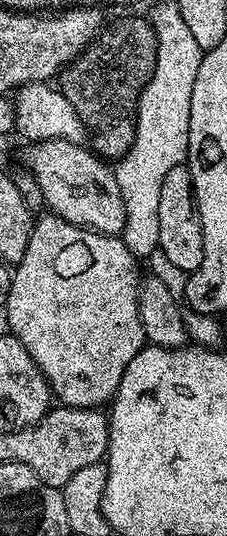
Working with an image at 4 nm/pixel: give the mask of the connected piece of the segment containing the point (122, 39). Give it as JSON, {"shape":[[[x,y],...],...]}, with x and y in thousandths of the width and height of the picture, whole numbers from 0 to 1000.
{"shape":[[[652,32],[533,34],[520,41],[485,39],[471,52],[410,73],[401,84],[286,125],[260,146],[260,166],[313,187],[313,201],[374,233],[374,248],[405,278],[449,297],[529,299],[586,274],[604,252],[604,190],[621,185],[621,170],[656,155],[692,119],[692,69]]]}

